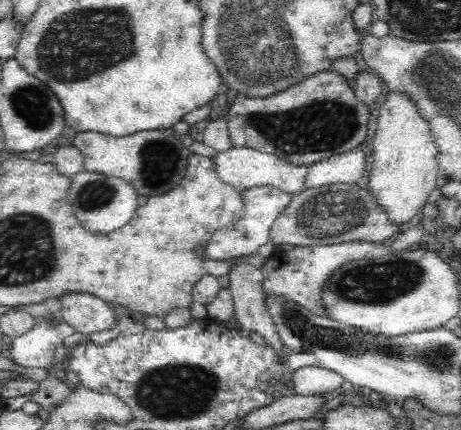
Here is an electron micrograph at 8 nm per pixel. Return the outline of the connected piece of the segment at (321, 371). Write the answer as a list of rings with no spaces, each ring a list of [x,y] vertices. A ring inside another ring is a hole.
[[[302,367],[295,372],[296,392],[301,396],[323,396],[342,387],[340,374],[320,367]]]

